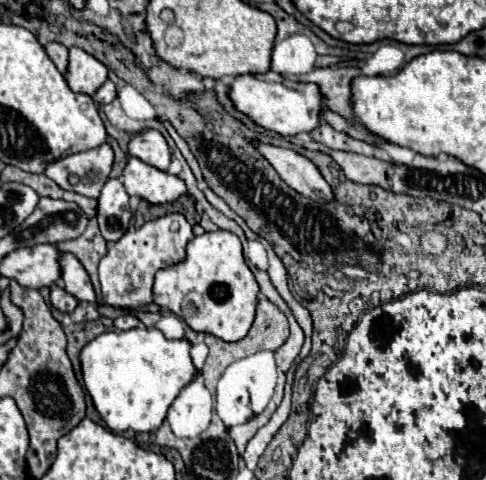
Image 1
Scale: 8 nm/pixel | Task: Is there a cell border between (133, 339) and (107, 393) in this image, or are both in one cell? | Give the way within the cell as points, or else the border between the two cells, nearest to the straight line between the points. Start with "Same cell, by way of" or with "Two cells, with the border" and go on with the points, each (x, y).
Same cell, by way of (130, 366)

